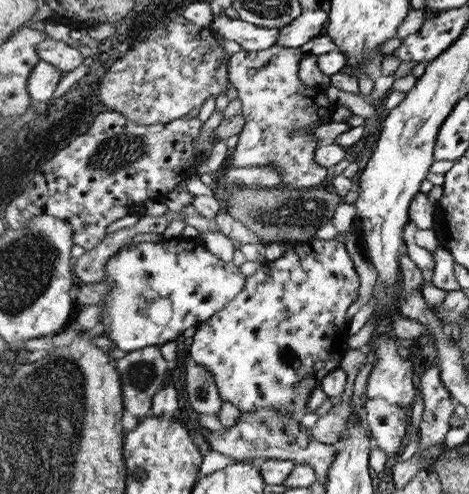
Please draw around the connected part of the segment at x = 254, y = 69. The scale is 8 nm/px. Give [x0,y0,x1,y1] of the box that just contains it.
[226,45,337,189]

